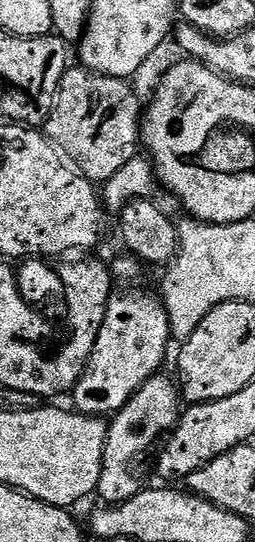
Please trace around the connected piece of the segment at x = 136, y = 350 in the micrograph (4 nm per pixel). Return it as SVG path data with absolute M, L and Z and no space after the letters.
M134 291L123 292L123 297L111 300L96 335L96 347L92 347L86 370L72 390L73 408L89 417L106 419L119 413L142 384L161 370L158 368L166 357L166 348L172 345L168 311L161 296L130 292Z

